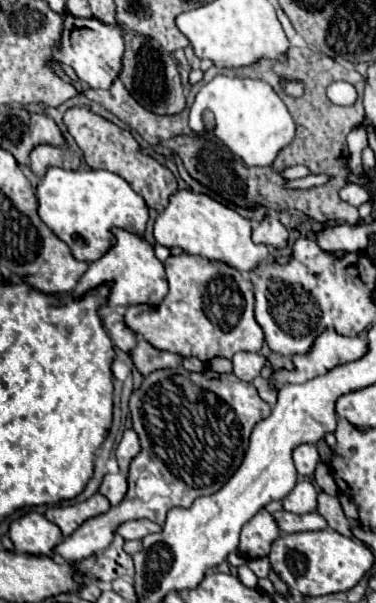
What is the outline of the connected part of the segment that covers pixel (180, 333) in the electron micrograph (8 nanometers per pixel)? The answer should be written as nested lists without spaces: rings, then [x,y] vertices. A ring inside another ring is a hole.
[[[171,255],[165,261],[169,293],[159,305],[129,305],[125,323],[157,349],[193,355],[209,361],[217,355],[231,359],[237,351],[259,351],[265,335],[255,321],[253,283],[239,269],[199,255]]]

